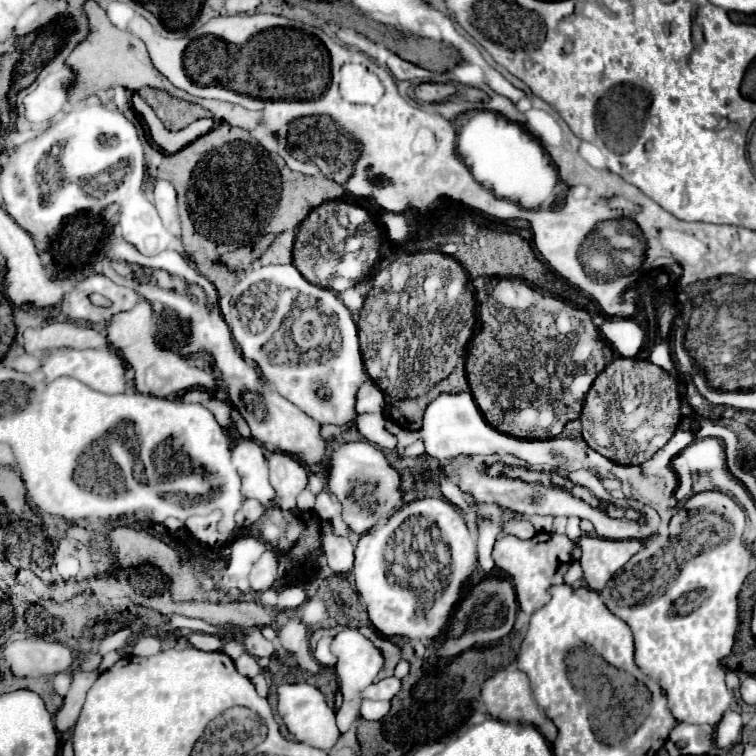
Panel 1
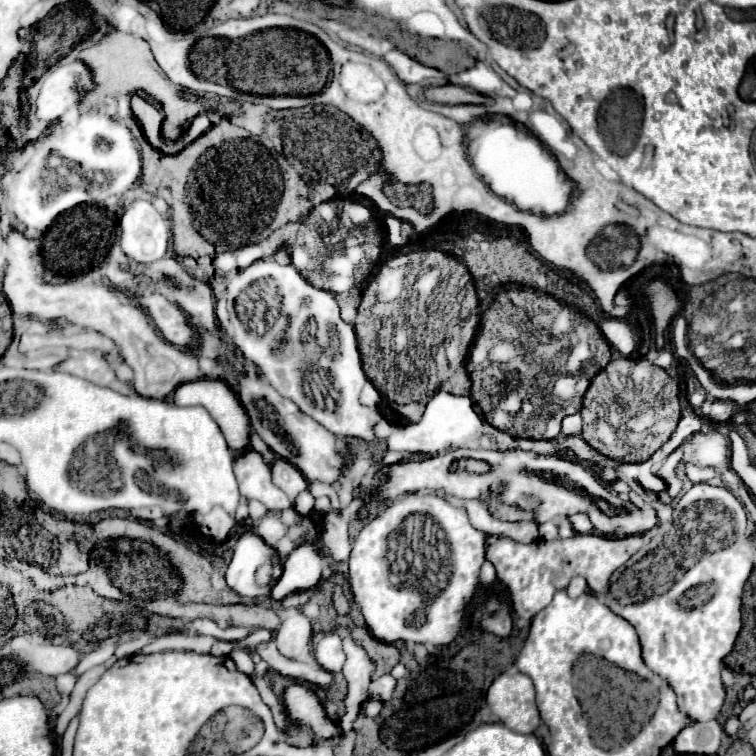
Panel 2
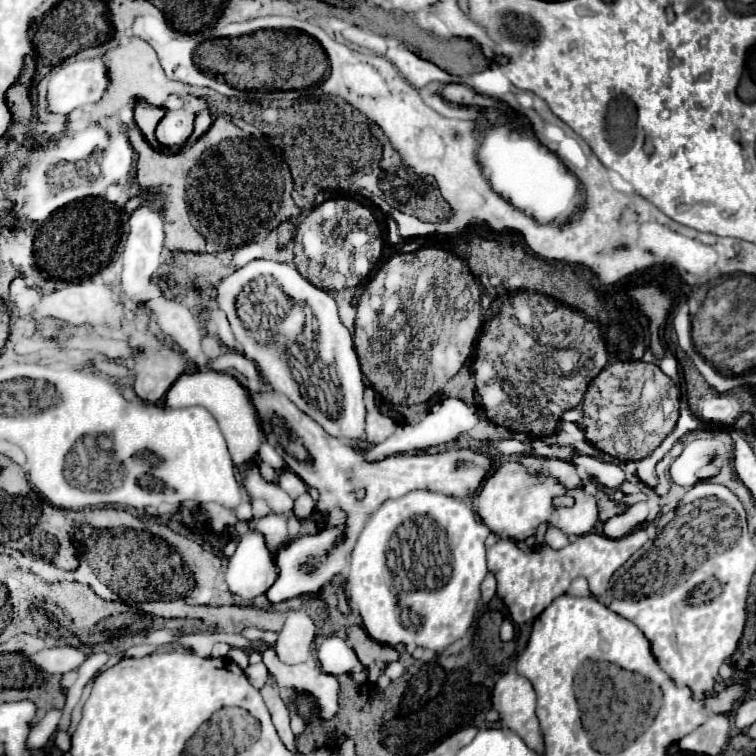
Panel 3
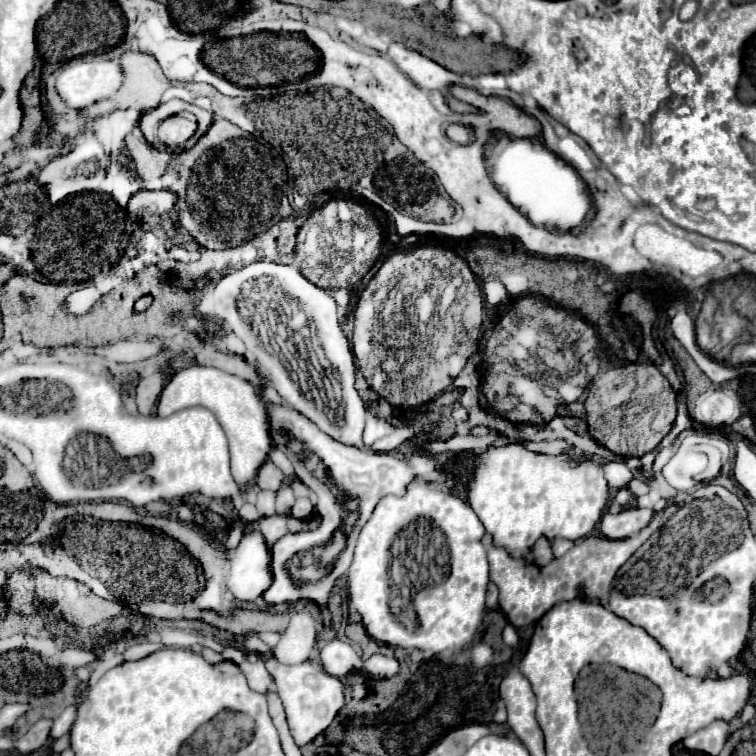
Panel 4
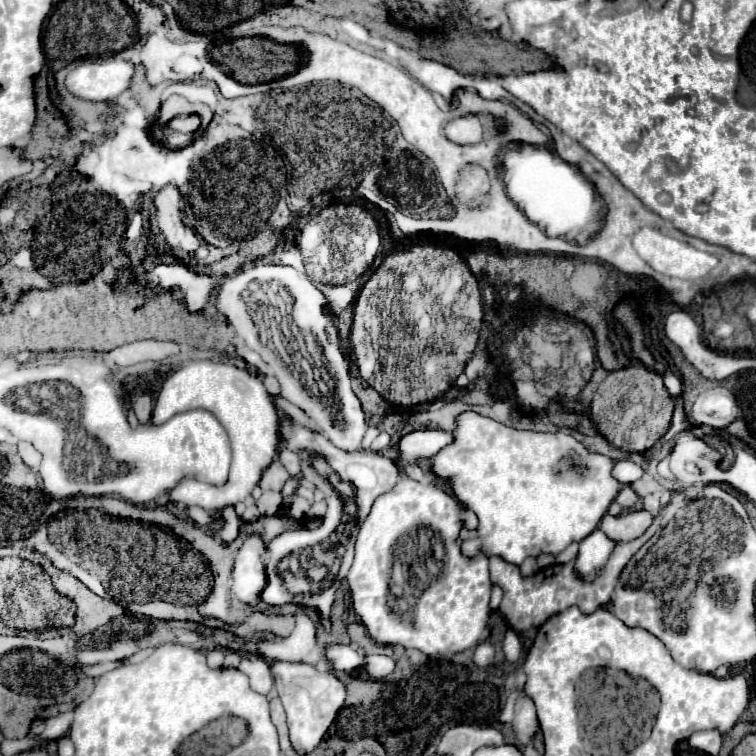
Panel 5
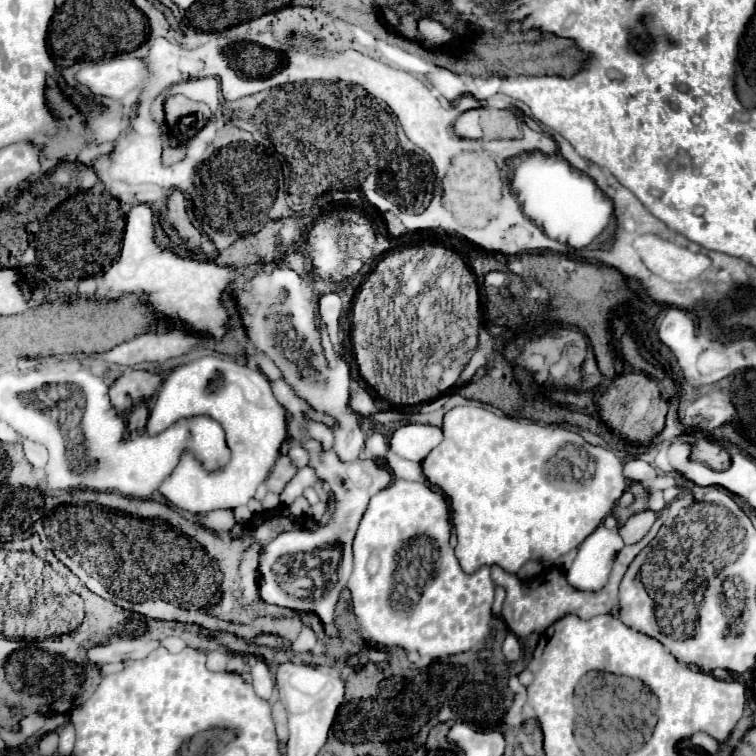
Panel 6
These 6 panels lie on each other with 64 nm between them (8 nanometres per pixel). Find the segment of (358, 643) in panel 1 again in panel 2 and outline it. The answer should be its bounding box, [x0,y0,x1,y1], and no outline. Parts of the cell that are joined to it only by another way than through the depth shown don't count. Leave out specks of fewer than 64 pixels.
[338,634,376,734]

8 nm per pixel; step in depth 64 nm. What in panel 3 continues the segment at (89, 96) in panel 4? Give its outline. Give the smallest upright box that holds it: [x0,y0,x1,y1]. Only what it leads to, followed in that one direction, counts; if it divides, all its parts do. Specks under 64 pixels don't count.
[46,50,108,114]

